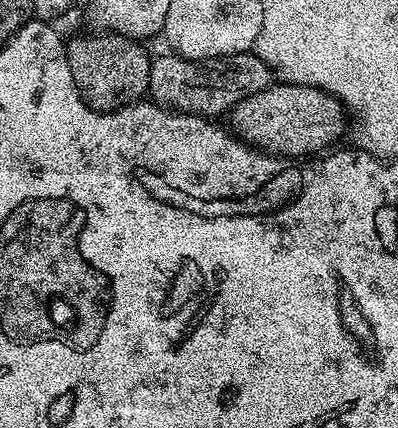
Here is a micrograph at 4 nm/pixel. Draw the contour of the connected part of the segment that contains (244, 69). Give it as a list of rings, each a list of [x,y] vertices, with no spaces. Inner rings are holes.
[[[175,53],[167,54],[157,54],[152,60],[148,95],[159,107],[183,111],[185,115],[223,116],[237,101],[262,93],[274,82],[273,71],[254,53],[230,55],[227,59],[183,59]]]

